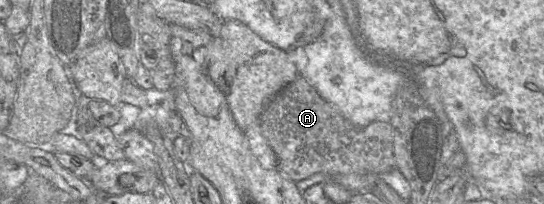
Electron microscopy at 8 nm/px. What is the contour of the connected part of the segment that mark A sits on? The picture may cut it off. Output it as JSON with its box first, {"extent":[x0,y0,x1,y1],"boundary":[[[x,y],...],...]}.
{"extent":[260,76,396,182],"boundary":[[[302,76],[282,88],[267,103],[260,116],[260,128],[277,156],[277,169],[293,182],[316,173],[379,175],[396,168],[390,122],[372,122],[366,127],[353,125]]]}

